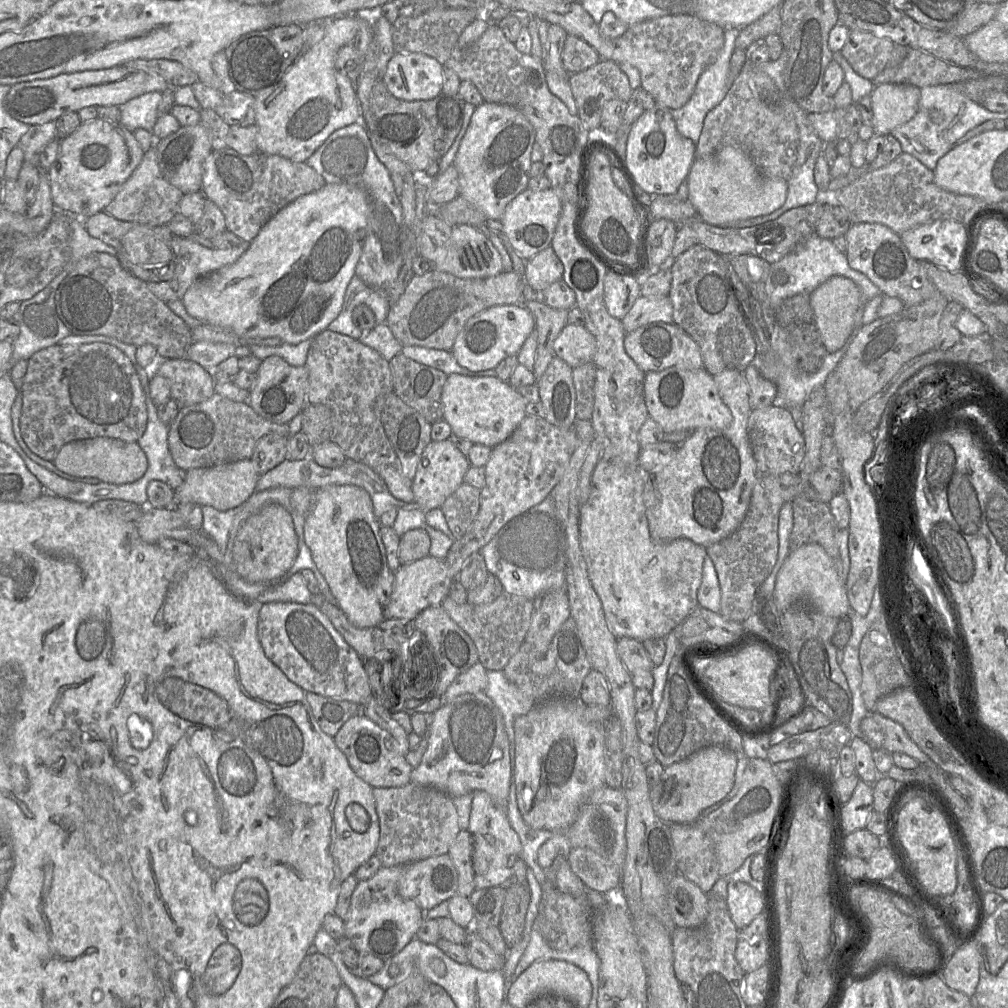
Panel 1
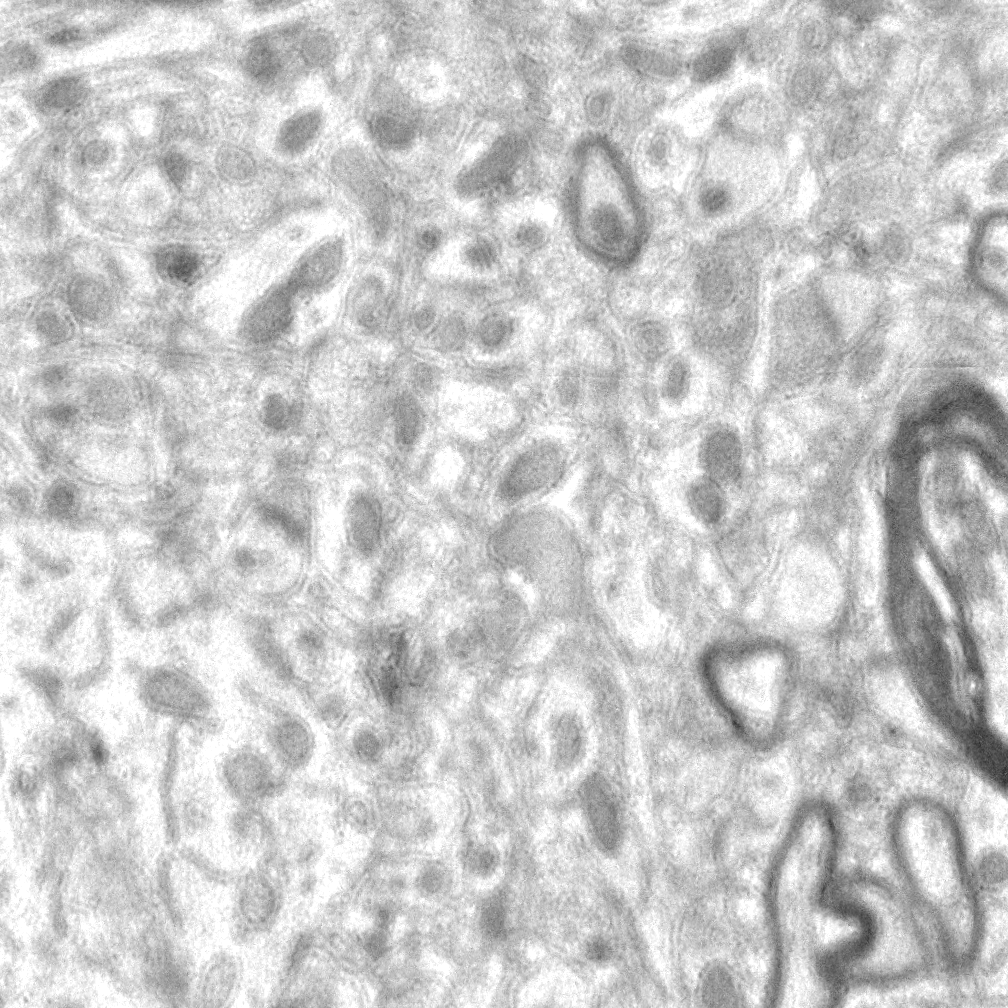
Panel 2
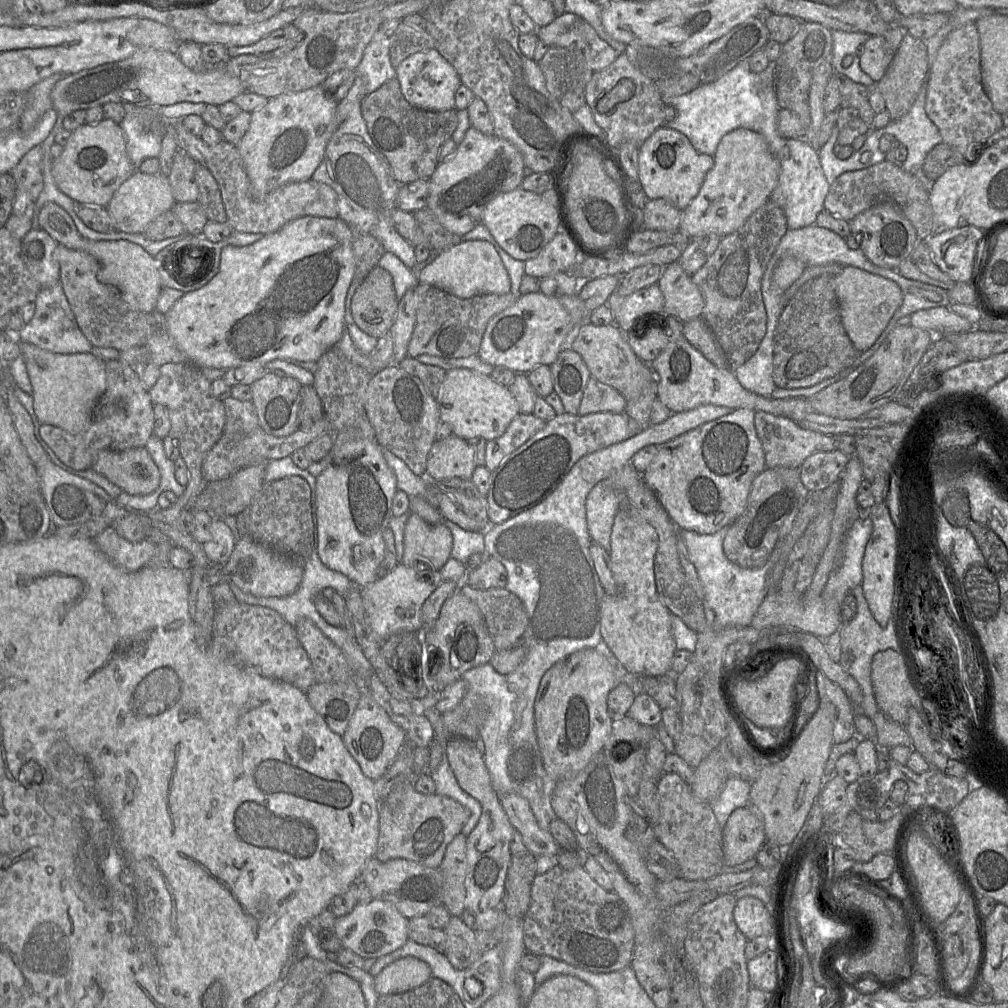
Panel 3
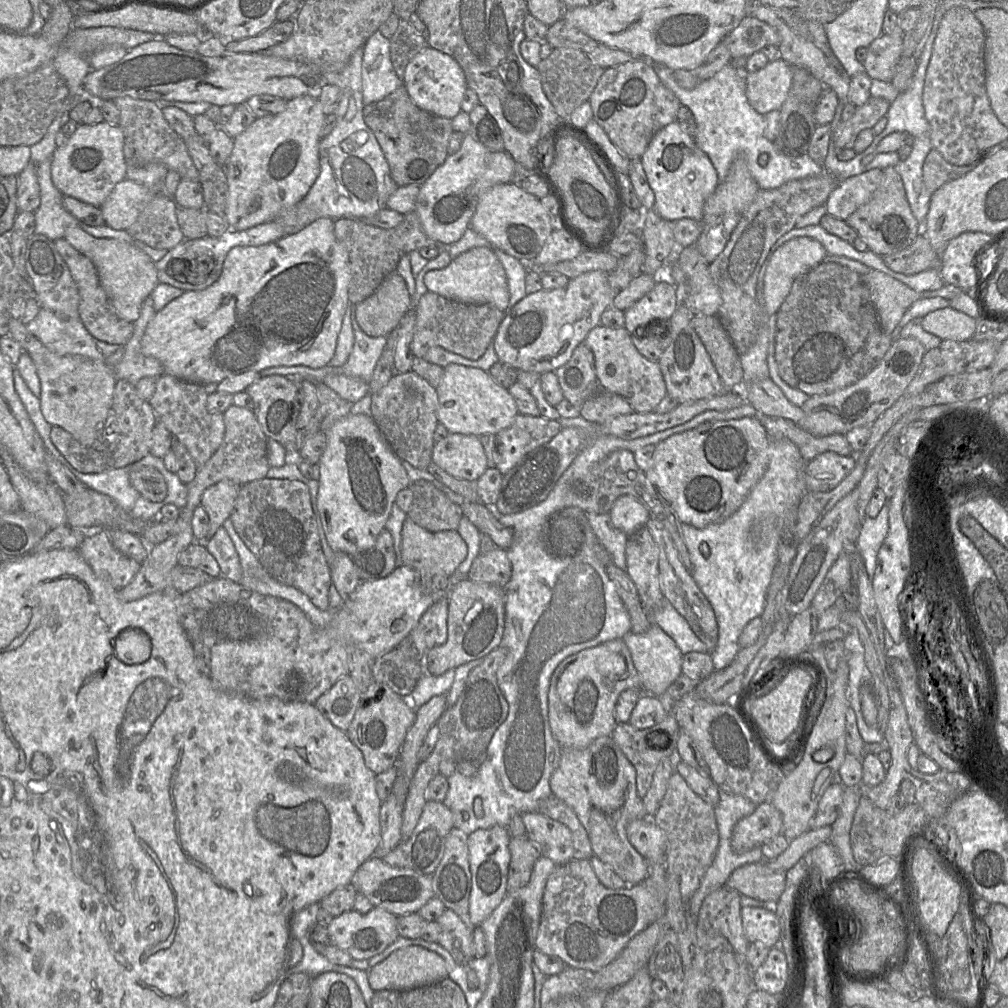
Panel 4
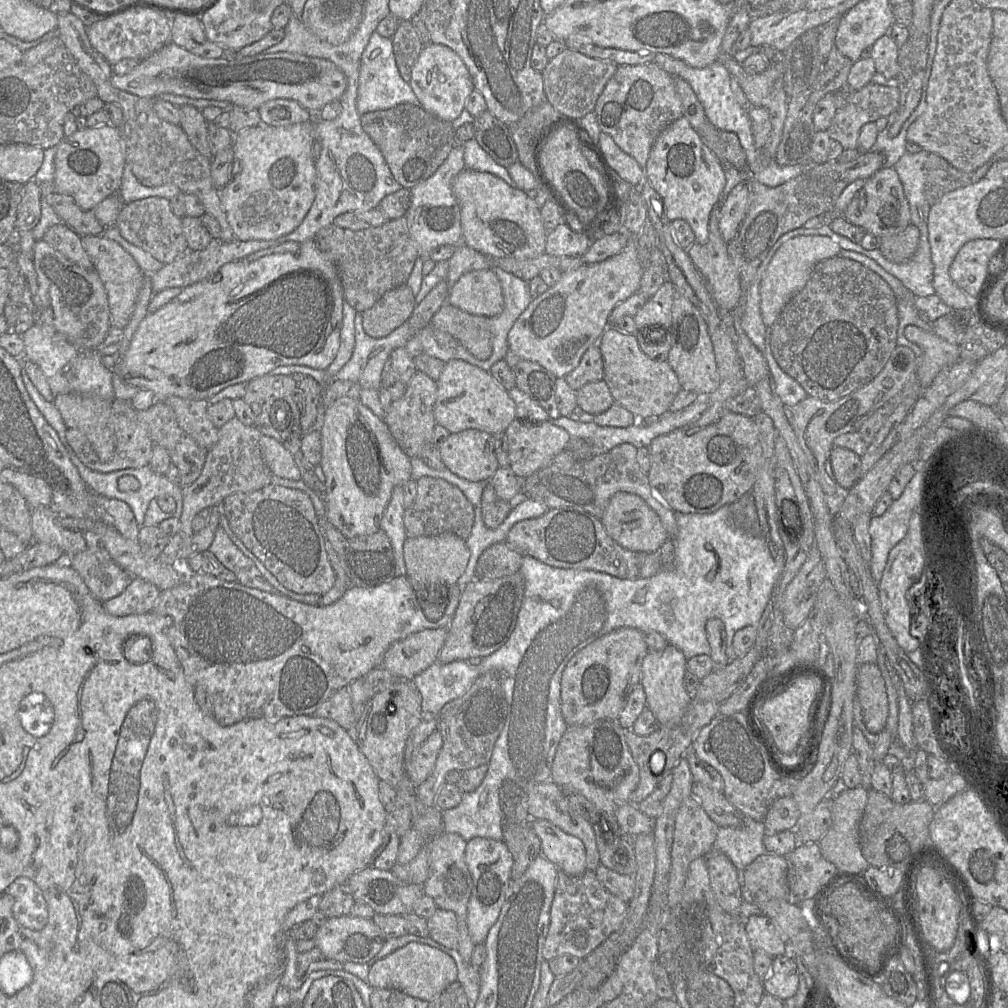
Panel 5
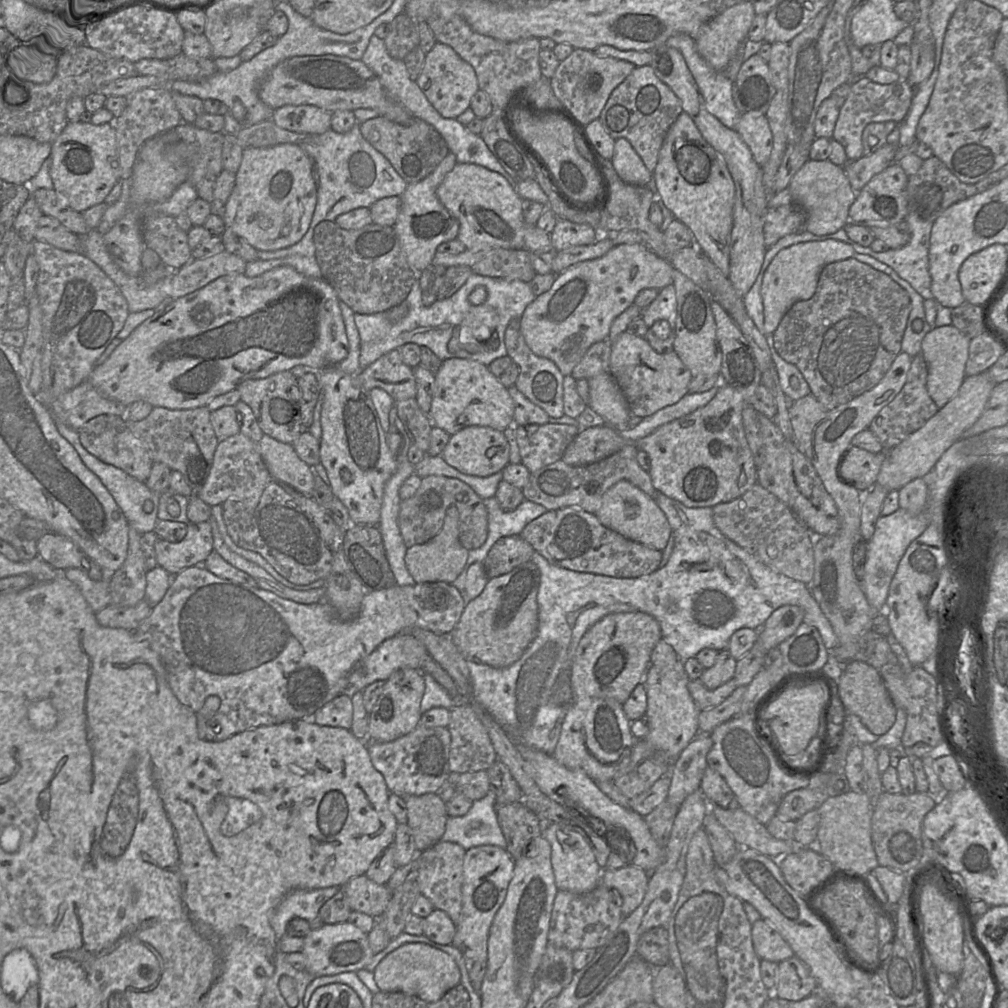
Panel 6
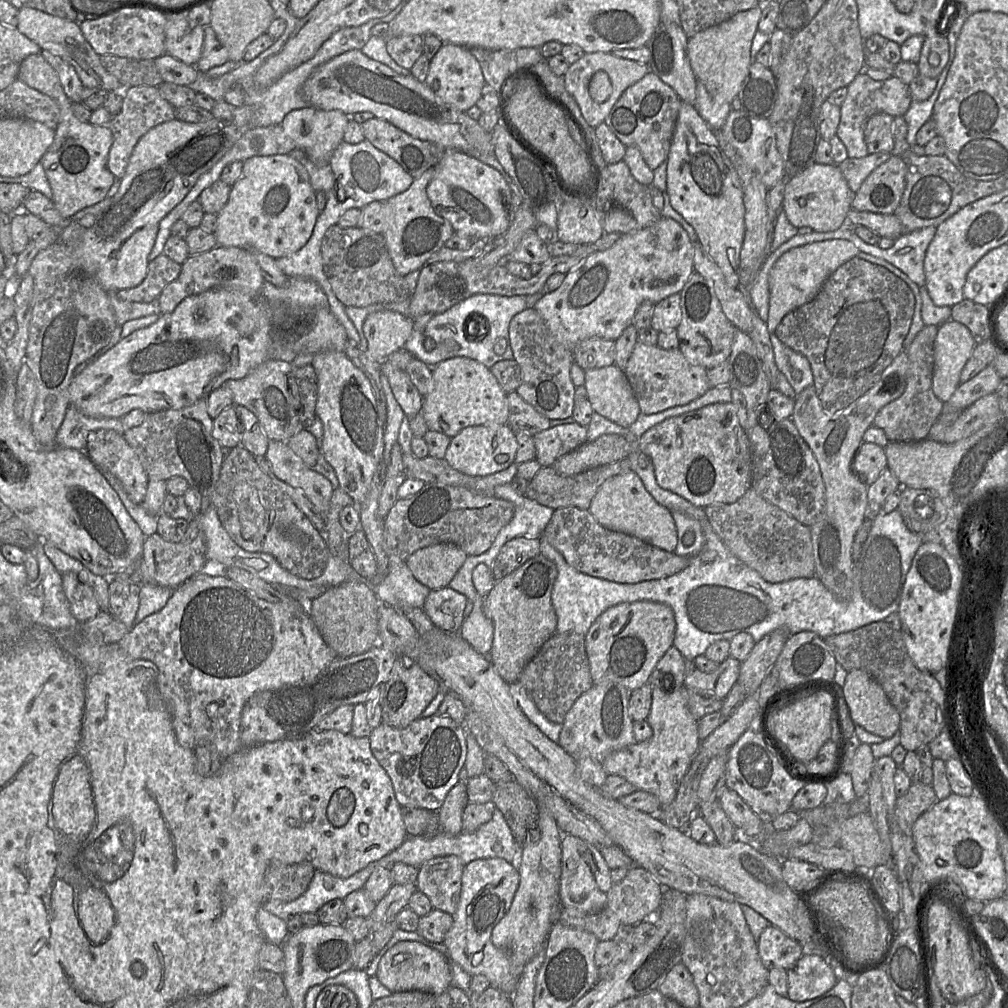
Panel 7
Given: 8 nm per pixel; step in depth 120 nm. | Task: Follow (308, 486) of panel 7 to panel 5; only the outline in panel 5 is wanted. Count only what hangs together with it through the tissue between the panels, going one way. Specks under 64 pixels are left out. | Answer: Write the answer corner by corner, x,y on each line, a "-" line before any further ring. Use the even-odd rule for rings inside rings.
261,435
259,440
263,459
272,474
290,480
300,480
301,473
292,454
276,439

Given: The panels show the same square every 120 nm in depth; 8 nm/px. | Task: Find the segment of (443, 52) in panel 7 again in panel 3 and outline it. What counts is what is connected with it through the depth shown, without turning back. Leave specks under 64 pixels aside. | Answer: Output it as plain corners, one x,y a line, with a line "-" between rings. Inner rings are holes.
435,48
416,52
395,68
395,78
405,99
414,107
429,111
455,109
455,93
461,80
455,68

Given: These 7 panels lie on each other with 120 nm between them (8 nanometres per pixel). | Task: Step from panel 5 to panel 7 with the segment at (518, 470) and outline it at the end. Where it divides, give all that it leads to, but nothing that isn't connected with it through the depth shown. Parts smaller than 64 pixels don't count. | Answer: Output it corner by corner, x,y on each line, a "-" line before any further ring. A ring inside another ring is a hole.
576,422
557,425
533,435
535,459
542,467
550,467
555,461
587,441
587,427

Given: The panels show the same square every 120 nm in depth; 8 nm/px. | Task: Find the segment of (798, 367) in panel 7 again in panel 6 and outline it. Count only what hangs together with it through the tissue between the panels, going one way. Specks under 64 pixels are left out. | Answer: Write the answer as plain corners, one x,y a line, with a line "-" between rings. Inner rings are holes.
766,335
770,356
778,373
781,389
786,397
794,402
811,394
810,387
799,369
783,360
774,347
773,335

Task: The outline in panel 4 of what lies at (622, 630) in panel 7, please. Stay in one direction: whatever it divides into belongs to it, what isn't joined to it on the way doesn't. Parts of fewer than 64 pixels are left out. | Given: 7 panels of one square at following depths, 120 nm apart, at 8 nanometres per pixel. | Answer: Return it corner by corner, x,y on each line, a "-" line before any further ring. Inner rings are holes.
622,638
583,649
561,661
551,676
548,691
549,724
561,747
582,749
597,738
610,735
617,724
614,715
617,698
622,691
630,688
641,689
641,681

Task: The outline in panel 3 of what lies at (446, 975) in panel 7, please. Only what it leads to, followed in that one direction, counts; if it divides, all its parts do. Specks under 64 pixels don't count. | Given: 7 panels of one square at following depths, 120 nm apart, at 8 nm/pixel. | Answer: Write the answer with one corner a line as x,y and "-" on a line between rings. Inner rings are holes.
407,956
383,968
374,977
374,985
379,996
400,994
421,986
431,977
431,969
426,962

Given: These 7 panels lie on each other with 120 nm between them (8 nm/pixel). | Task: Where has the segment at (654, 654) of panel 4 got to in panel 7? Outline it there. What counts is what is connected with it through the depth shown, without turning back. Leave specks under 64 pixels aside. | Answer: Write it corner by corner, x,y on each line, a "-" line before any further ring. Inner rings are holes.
654,686
646,720
653,730
651,738
608,753
602,760
602,766
607,775
621,776
636,790
655,795
663,807
675,799
679,785
699,750
698,721
689,711
687,689
682,686
665,691

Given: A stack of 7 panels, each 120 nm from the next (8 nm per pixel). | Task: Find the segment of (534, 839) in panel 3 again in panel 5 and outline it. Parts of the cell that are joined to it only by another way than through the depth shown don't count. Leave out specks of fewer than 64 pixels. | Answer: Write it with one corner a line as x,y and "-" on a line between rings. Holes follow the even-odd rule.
532,819
531,827
541,841
542,855
559,871
568,875
581,875
587,871
583,842
564,832
548,820

